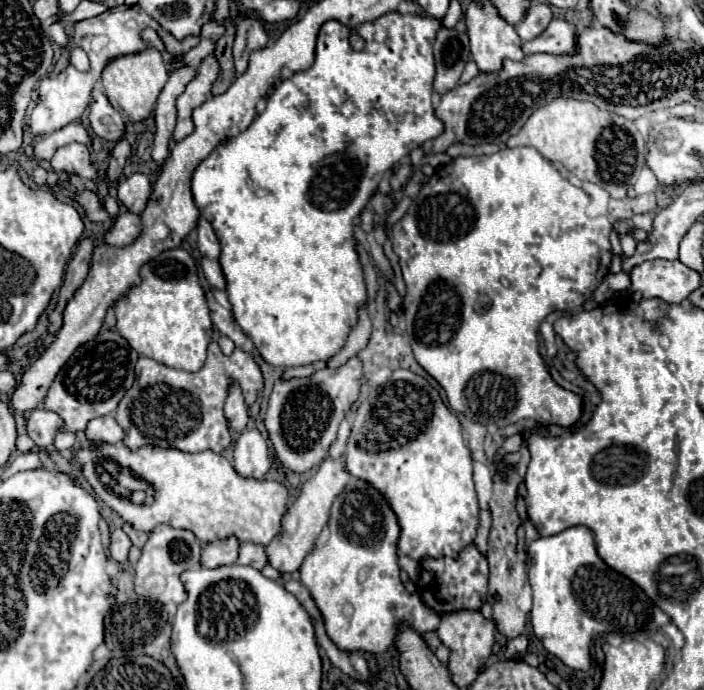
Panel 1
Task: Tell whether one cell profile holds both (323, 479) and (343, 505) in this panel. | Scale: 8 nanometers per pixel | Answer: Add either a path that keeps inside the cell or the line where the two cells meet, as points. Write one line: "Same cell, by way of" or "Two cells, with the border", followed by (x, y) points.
Two cells, with the border (328, 524), (332, 504), (334, 503), (334, 500), (344, 491), (344, 488), (346, 487), (346, 484), (349, 482), (349, 479), (351, 477)

